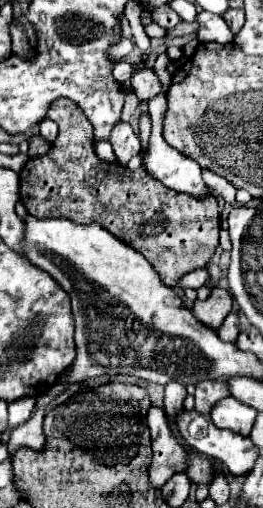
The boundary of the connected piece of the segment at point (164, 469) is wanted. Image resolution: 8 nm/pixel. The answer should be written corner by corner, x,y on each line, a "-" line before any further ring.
150,406
146,414
146,424
152,438
152,464
150,464
150,482
156,488
162,488
174,472
186,470
186,452
180,440
170,430
168,418
162,408

